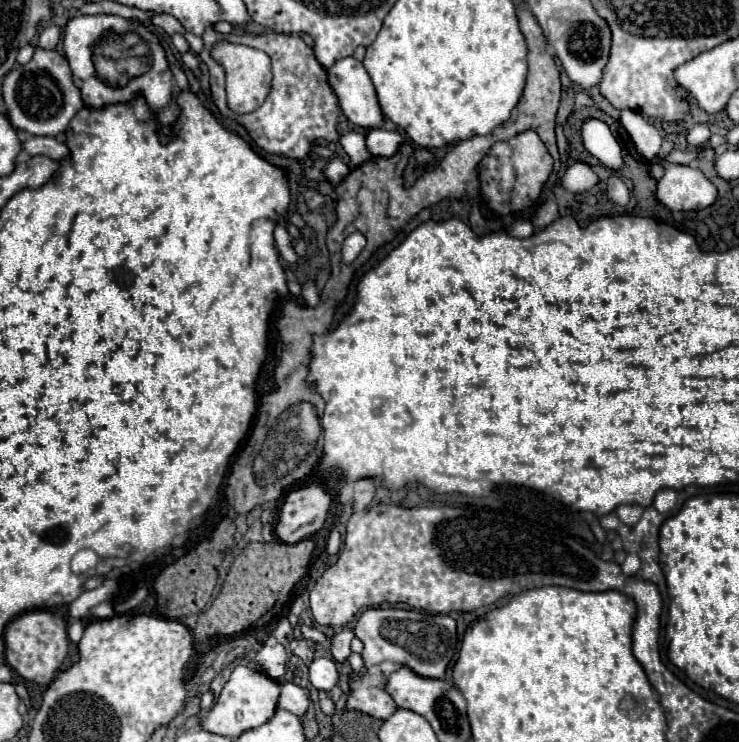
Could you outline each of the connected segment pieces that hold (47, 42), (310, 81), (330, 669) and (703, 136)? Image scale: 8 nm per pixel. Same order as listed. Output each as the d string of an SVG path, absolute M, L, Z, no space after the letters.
M50 25L50 27L42 29L42 33L40 33L40 47L42 49L54 49L56 43L60 41L60 35L62 35L62 27Z
M210 25L202 35L204 49L198 53L210 73L212 99L214 99L218 111L222 113L222 117L240 123L260 149L264 149L266 153L272 153L272 155L288 157L288 159L304 159L316 141L326 139L330 143L330 141L338 139L338 131L336 131L336 121L340 115L338 99L328 83L326 69L318 63L314 49L310 45L306 45L300 35L284 35L284 33L274 33L274 31L262 33L262 35L254 35L254 33L226 35L228 41L244 43L248 47L264 51L272 61L270 93L268 93L266 101L254 113L248 113L248 115L228 113L230 109L226 105L226 93L224 93L224 69L210 57L210 49L218 39L224 39L224 35L218 33L214 29L214 25Z
M320 657L310 665L310 681L318 691L330 691L338 683L338 671L332 659Z
M704 123L694 125L694 127L688 131L688 135L686 135L686 141L688 141L690 145L696 145L696 147L704 145L708 139L710 139L710 129L708 129L708 125L704 125Z

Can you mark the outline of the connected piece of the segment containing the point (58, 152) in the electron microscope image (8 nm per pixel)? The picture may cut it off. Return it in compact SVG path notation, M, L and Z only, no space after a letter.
M28 137L24 141L24 149L30 155L46 155L56 161L66 159L70 155L68 147L62 141L58 141L56 137Z

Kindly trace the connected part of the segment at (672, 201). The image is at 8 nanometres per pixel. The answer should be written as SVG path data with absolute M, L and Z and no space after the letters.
M666 165L666 173L658 181L656 195L672 211L698 211L716 201L718 189L700 169L692 169L688 165Z

